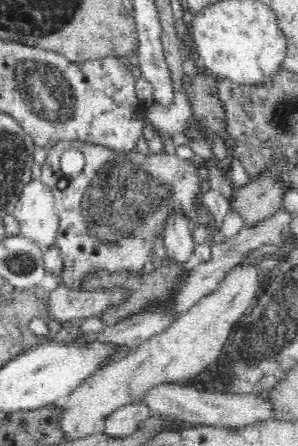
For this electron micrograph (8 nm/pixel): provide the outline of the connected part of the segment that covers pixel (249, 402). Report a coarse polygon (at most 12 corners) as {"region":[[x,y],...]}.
{"region":[[192,383],[151,389],[152,413],[181,424],[241,428],[276,419],[261,394],[197,392]]}

